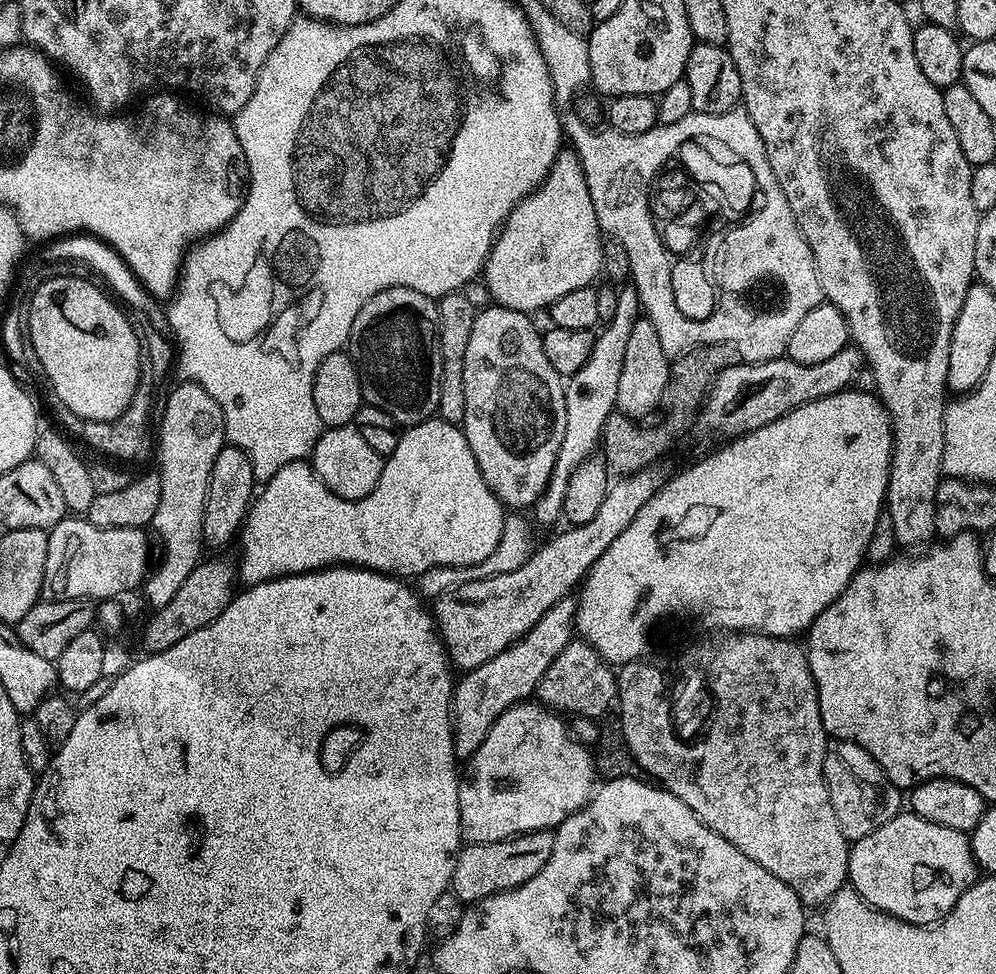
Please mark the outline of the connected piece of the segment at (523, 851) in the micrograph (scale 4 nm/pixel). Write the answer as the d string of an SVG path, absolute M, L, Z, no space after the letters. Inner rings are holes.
M551 831L523 832L509 840L491 840L485 844L465 843L456 856L454 874L450 885L451 895L464 900L465 905L476 904L495 892L505 892L530 882L542 866L546 866L554 850L554 835Z

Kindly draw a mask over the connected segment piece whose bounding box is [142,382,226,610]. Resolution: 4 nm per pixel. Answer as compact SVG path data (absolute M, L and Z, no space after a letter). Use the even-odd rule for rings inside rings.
M191 382L180 385L168 396L164 404L164 417L160 420L160 468L162 498L158 498L158 510L150 528L160 539L160 565L149 571L142 593L148 599L149 609L166 606L175 592L186 582L190 570L194 570L202 559L206 545L202 534L202 518L206 510L206 498L210 486L210 470L214 470L214 458L226 447L224 415L202 390L202 386Z

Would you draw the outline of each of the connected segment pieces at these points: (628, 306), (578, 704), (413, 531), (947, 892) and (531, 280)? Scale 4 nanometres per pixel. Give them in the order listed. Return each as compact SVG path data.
M635 287L620 288L617 291L617 313L611 321L595 333L596 341L592 347L590 358L586 360L586 366L578 370L578 374L567 377L564 385L564 397L566 398L566 434L562 436L562 446L558 452L558 458L554 462L554 470L550 474L550 482L546 490L534 505L536 512L535 523L552 524L558 521L564 514L566 502L566 486L570 478L584 465L585 460L597 451L602 440L604 423L617 411L616 399L618 398L618 378L622 378L622 362L626 362L626 345L630 339L630 333L634 330L634 322L641 319L642 309L640 299Z
M573 638L564 647L562 654L550 662L550 670L546 670L540 680L538 700L545 708L557 714L600 718L611 704L613 707L617 699L616 678L613 665L603 660L585 640Z
M433 418L405 427L400 434L398 446L394 446L392 455L384 460L384 469L378 484L371 490L370 494L361 500L348 501L332 493L323 481L316 476L311 463L307 459L295 460L278 474L274 474L270 479L263 481L258 495L253 499L252 506L244 517L244 523L240 525L238 533L238 545L240 544L240 560L238 559L238 576L241 581L245 580L245 585L261 584L267 580L277 580L279 576L299 576L302 572L316 572L319 568L330 568L336 565L355 566L358 568L369 568L375 572L382 572L397 578L419 578L423 572L429 572L431 568L469 568L475 564L486 562L490 554L498 546L498 538L502 538L504 529L504 517L506 515L505 505L492 493L486 478L482 478L482 470L478 470L478 462L466 442L463 431L457 425L448 423L447 420Z
M901 810L894 818L890 818L890 822L882 822L878 830L866 834L866 838L851 841L848 850L847 883L850 887L872 908L882 910L907 924L927 926L938 923L976 879L978 865L972 856L969 833L926 822L926 818L911 810Z
M562 150L536 191L518 202L518 206L514 206L514 210L505 218L504 227L497 232L488 261L484 263L482 281L499 307L536 314L539 308L551 309L562 294L570 294L570 290L582 290L597 283L596 275L604 264L603 242L594 202L590 202L590 186L586 186L586 174L580 160L575 151Z

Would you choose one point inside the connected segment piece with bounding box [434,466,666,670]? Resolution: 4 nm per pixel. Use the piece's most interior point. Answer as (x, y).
(479, 620)

